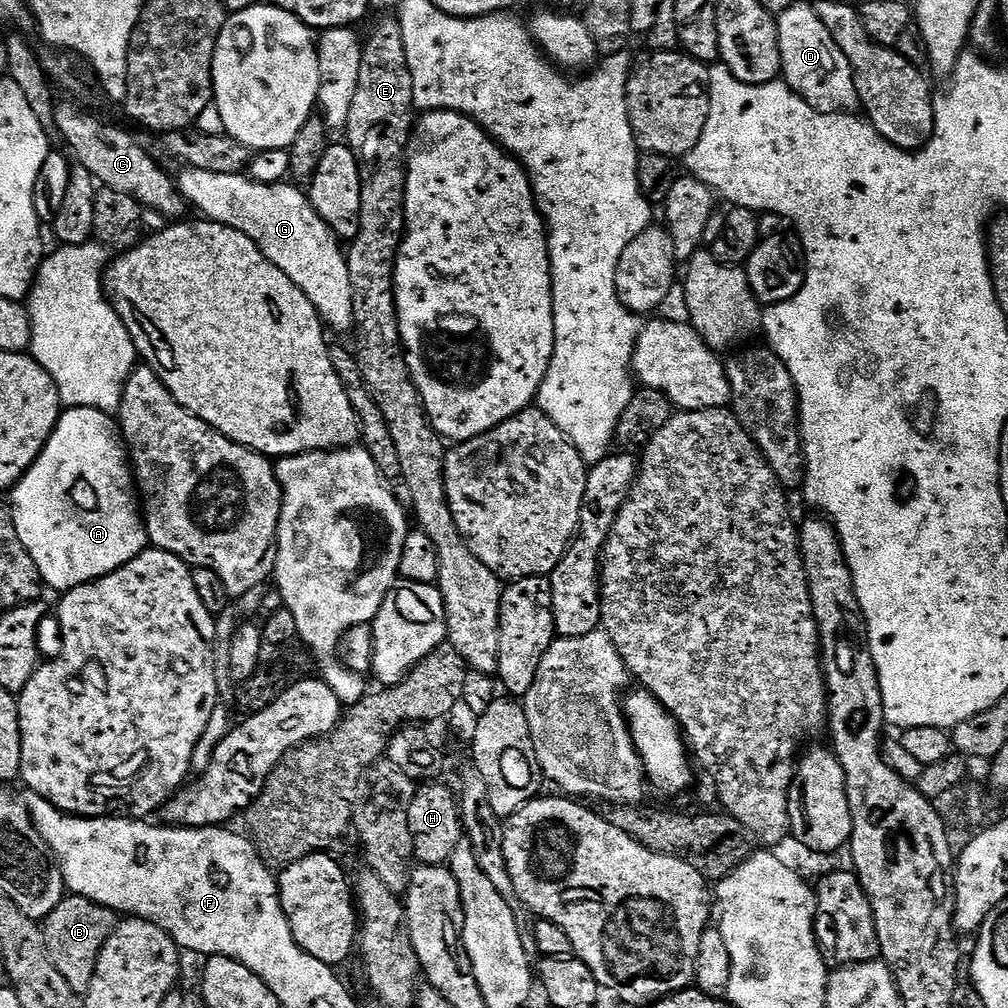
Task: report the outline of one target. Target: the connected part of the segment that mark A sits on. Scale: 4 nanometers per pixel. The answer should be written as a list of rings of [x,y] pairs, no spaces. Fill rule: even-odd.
[[[97,408],[61,411],[60,421],[40,451],[40,457],[14,485],[10,495],[12,521],[18,530],[18,538],[40,571],[41,581],[47,587],[49,584],[57,588],[57,593],[63,594],[109,576],[149,547],[148,529],[144,527],[142,504],[138,499],[127,447],[117,421],[109,413],[99,412]]]

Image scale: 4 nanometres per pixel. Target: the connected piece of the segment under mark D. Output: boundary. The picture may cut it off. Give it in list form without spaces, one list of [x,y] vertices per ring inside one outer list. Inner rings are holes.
[[[797,2],[790,10],[779,13],[776,29],[783,83],[789,84],[810,107],[822,114],[852,110],[860,104],[850,62],[811,3]]]

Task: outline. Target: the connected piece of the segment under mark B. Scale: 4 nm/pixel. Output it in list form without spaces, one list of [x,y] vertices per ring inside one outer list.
[[[71,894],[65,895],[64,899],[58,902],[58,906],[54,906],[54,910],[50,910],[50,914],[44,917],[42,927],[48,955],[55,962],[58,974],[66,978],[66,982],[75,992],[83,994],[90,990],[98,954],[117,923],[117,913],[98,906],[90,898]]]

